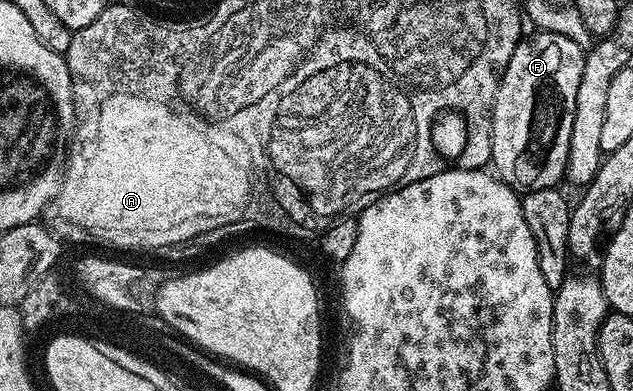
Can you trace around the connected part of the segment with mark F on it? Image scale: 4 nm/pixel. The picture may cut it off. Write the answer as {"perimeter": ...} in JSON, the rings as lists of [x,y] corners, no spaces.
{"perimeter":[[[557,33],[532,35],[529,41],[521,40],[516,46],[508,66],[501,72],[500,85],[492,100],[490,136],[492,138],[491,164],[501,181],[517,191],[554,189],[565,180],[568,172],[570,135],[574,131],[578,83],[584,70],[585,50],[574,39]]]}

